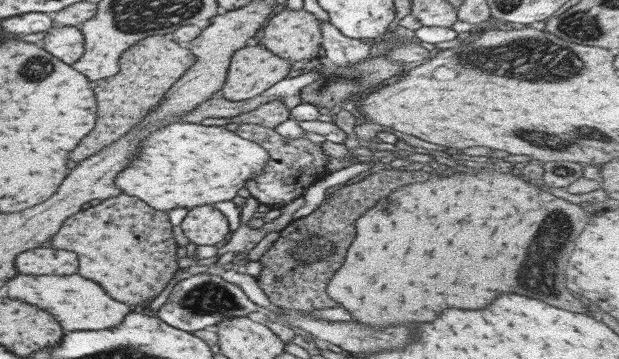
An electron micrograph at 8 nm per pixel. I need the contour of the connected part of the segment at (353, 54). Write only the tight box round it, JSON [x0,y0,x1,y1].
[319,21,373,67]

